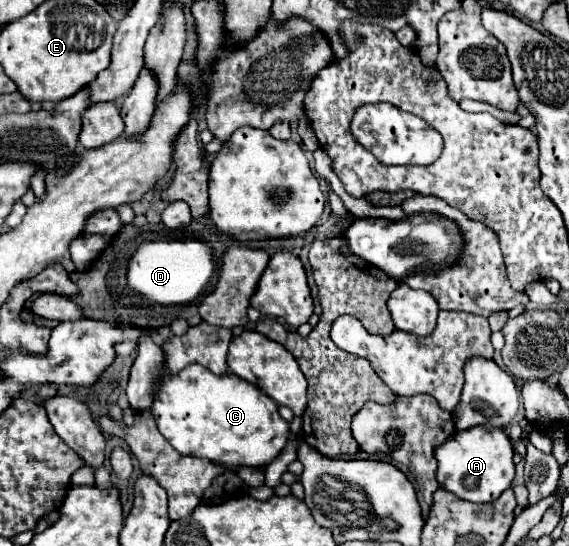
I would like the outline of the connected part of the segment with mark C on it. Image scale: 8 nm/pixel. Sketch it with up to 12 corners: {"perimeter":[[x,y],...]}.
{"perimeter":[[164,366],[152,404],[180,454],[266,468],[290,438],[234,374]]}

